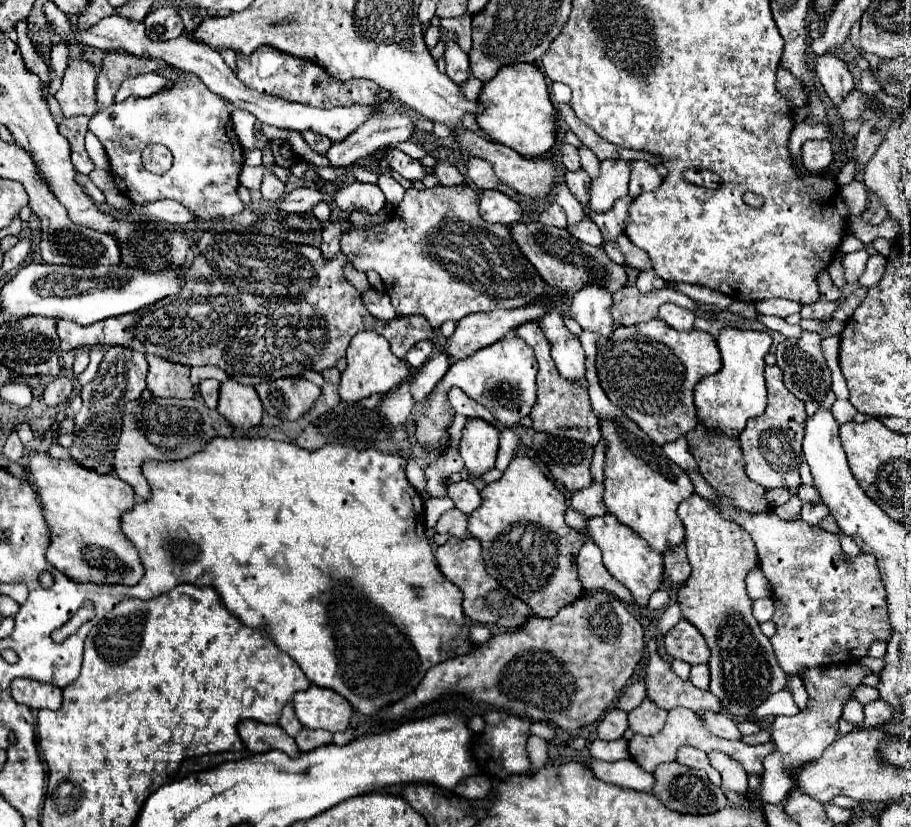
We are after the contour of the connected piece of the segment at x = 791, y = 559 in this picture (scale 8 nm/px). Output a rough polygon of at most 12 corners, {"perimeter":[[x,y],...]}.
{"perimeter":[[695,493],[755,541],[787,675],[889,641],[875,557],[839,535]]}

